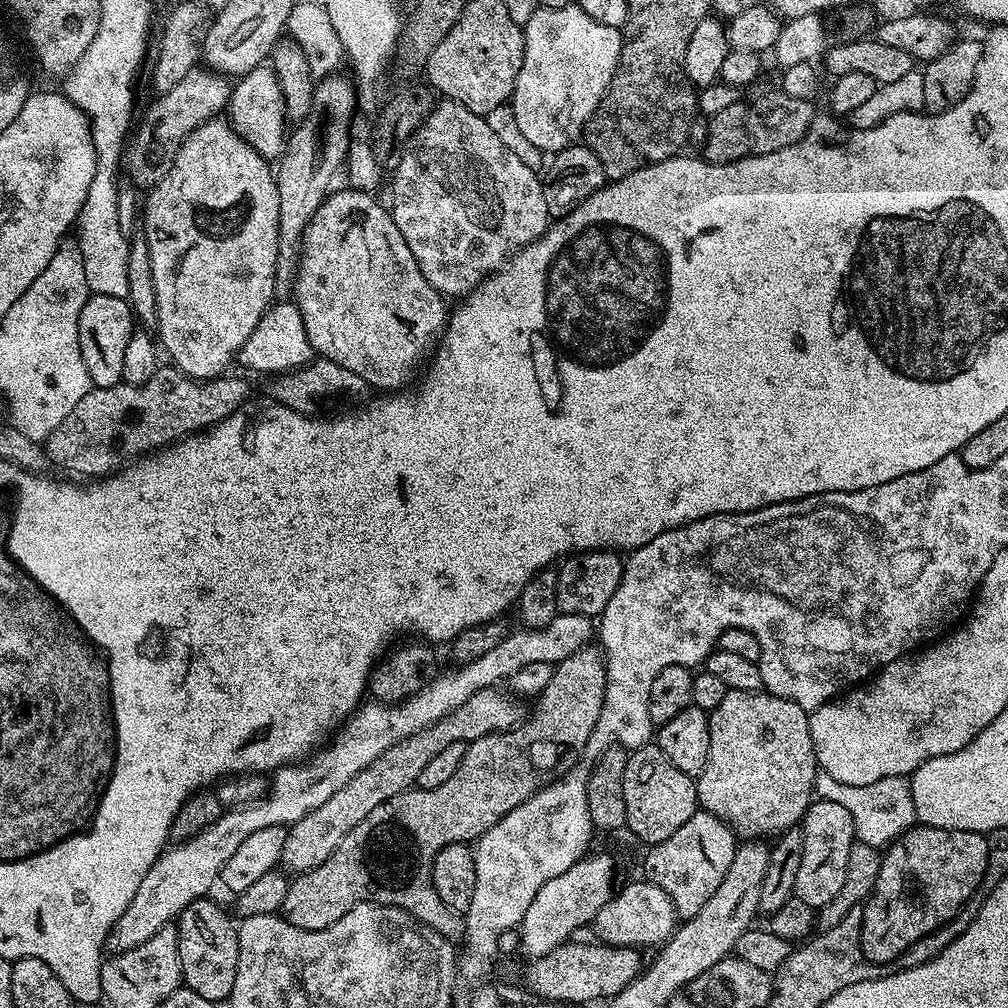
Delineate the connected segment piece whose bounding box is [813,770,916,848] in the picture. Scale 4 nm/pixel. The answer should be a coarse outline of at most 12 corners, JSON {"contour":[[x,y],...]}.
{"contour":[[820,770],[813,789],[854,818],[857,841],[885,847],[915,821],[901,777],[846,786]]}

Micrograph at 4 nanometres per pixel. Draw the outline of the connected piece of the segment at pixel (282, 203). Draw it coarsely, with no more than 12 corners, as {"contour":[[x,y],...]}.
{"contour":[[332,74],[275,169],[278,226],[306,225],[350,152],[358,88]]}

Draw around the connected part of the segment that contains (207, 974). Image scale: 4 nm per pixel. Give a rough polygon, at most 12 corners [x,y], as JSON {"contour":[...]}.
{"contour":[[212,901],[175,925],[183,987],[227,1001],[240,933]]}

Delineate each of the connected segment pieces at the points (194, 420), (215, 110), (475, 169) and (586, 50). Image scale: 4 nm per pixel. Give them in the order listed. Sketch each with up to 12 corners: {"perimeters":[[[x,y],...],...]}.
{"perimeters":[[[161,366],[93,388],[43,441],[103,478],[249,403],[248,384]],[[204,66],[159,93],[123,150],[155,185],[184,139],[223,113],[229,77]],[[444,98],[407,137],[390,211],[445,297],[550,217],[541,177]],[[537,8],[510,105],[543,154],[577,143],[621,29]]]}

